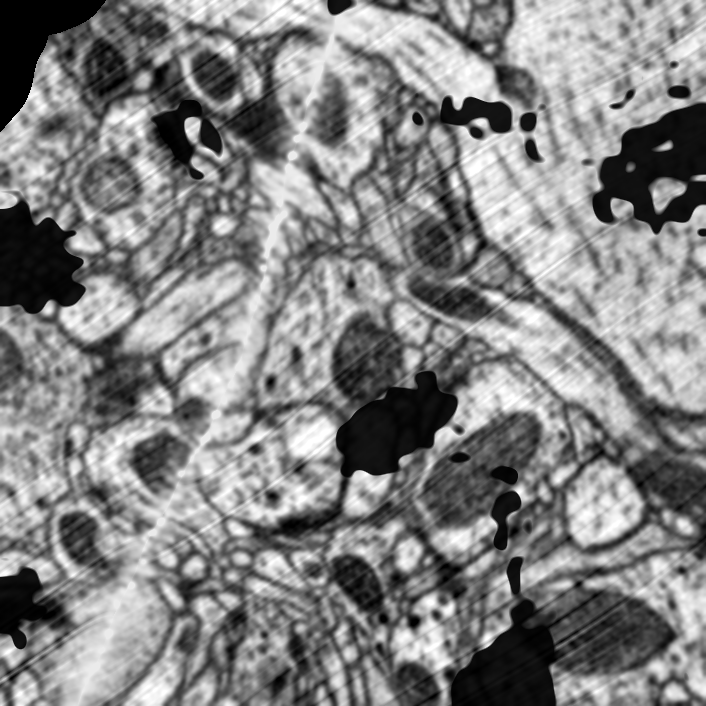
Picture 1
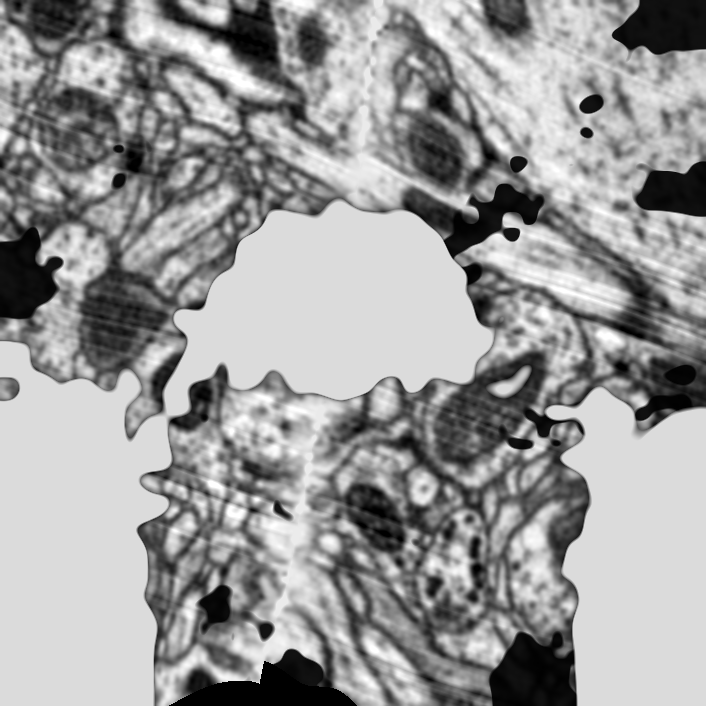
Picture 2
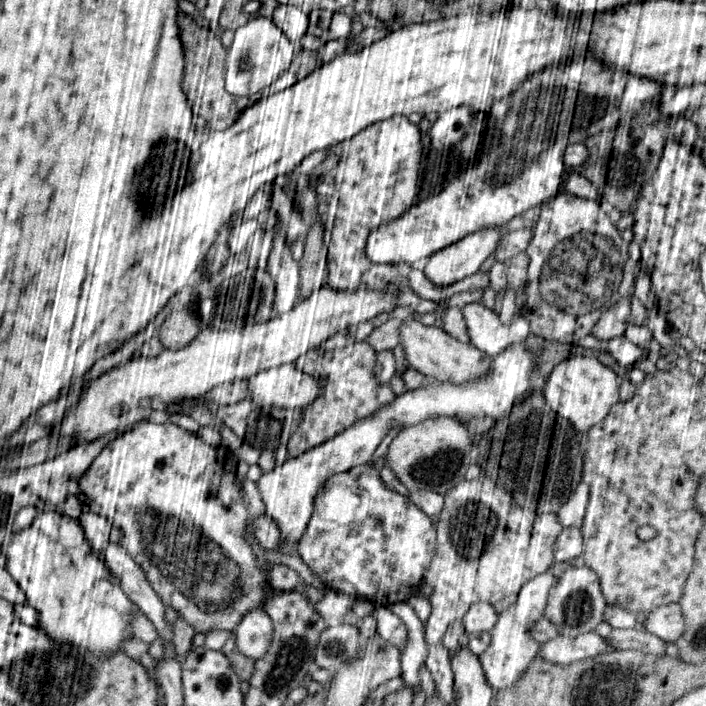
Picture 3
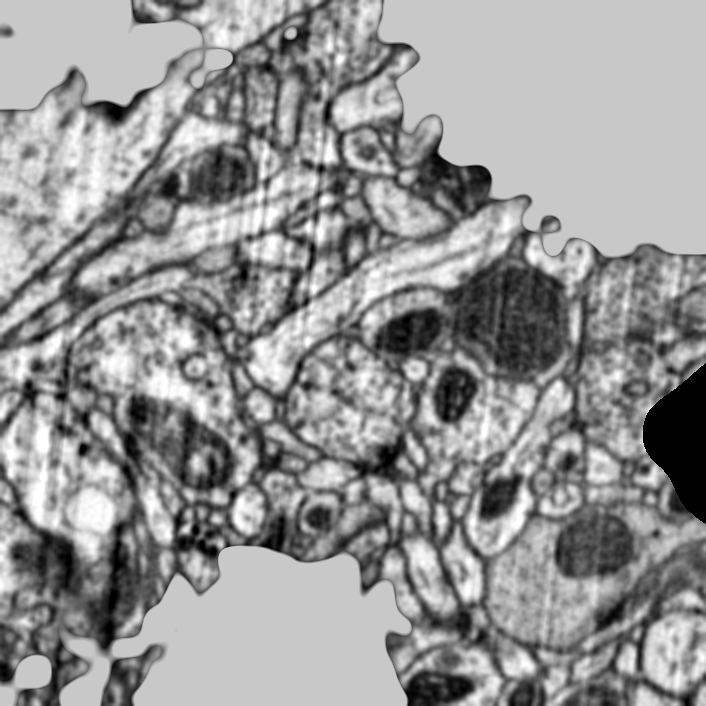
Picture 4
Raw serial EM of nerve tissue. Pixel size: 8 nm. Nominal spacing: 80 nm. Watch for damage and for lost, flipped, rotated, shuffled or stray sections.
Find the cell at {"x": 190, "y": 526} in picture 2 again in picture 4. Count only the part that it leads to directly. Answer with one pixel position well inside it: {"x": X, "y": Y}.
{"x": 464, "y": 572}

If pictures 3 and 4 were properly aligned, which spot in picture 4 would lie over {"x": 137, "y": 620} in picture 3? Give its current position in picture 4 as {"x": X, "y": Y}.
{"x": 124, "y": 497}

